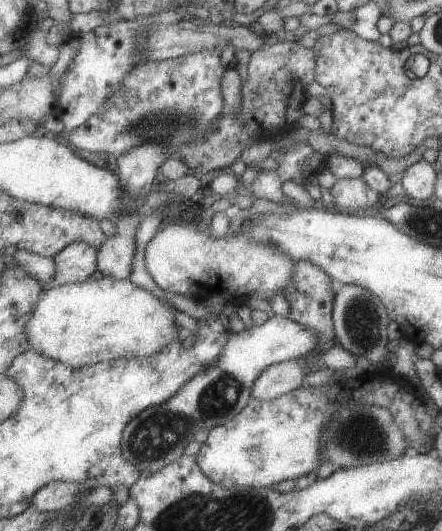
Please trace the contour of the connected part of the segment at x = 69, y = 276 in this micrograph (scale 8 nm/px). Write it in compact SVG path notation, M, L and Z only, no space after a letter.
M78 241L65 248L54 257L55 277L49 282L41 282L42 288L50 289L70 283L90 280L99 270L100 249L86 241Z

